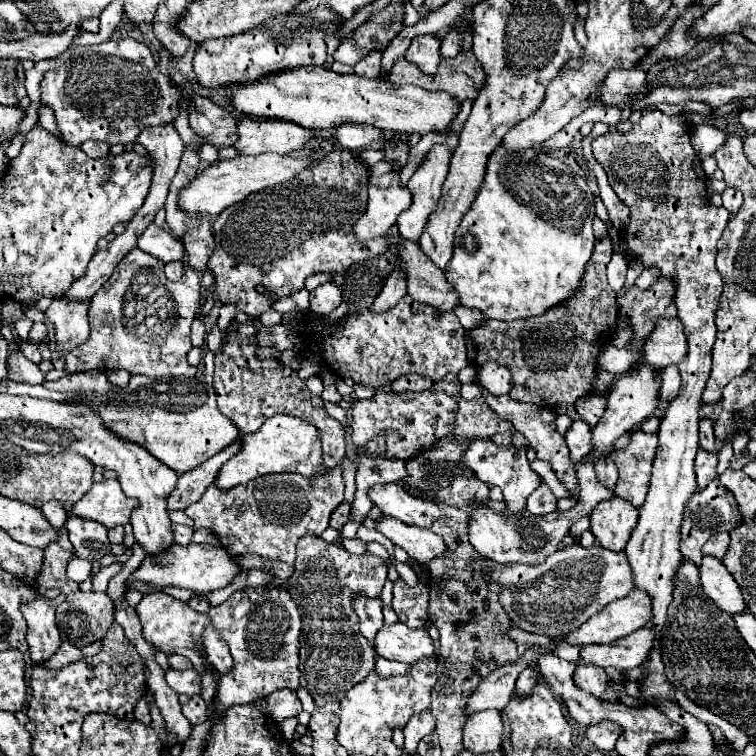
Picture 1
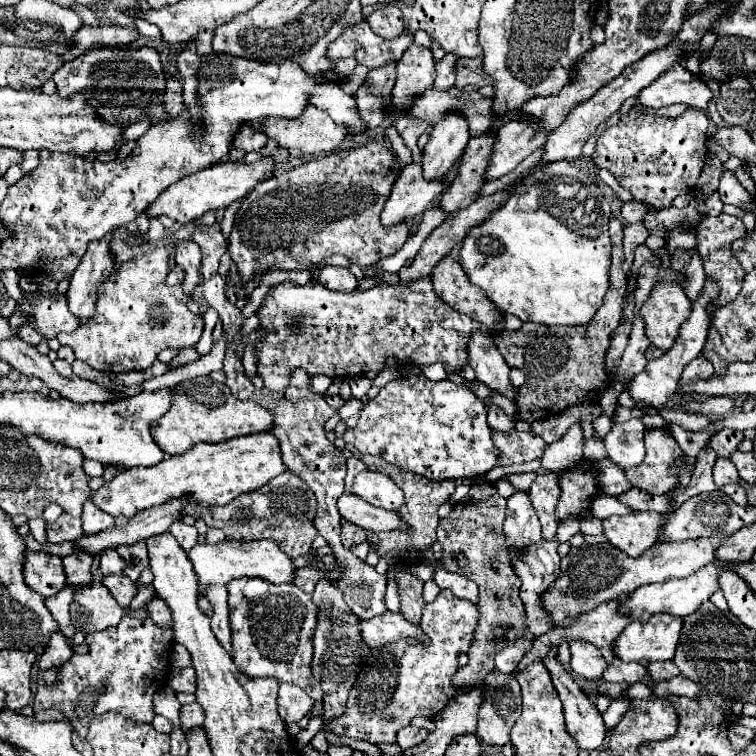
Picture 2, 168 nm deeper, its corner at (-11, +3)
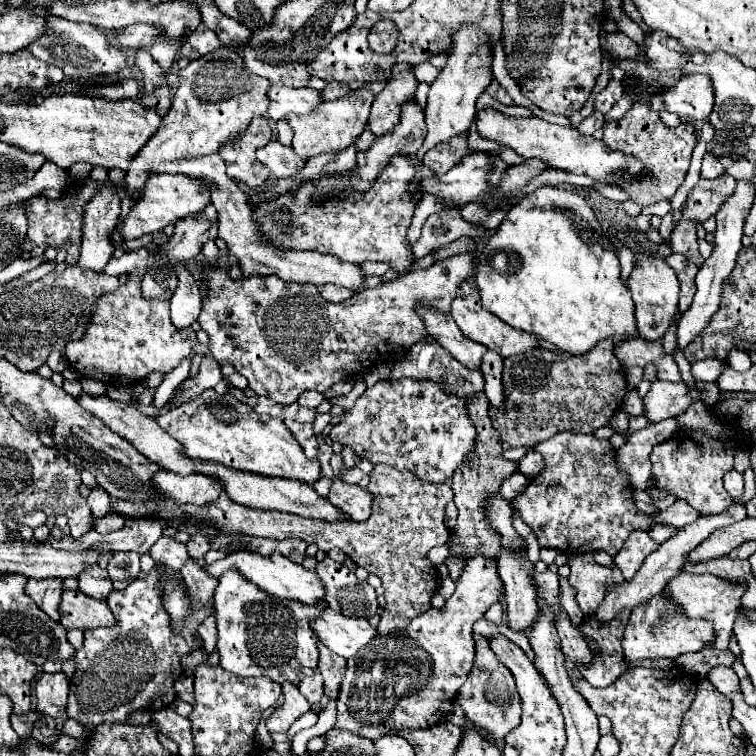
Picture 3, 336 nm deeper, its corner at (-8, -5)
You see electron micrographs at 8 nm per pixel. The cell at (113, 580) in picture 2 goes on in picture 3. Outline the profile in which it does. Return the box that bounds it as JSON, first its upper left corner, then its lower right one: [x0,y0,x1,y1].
[76,565,112,599]

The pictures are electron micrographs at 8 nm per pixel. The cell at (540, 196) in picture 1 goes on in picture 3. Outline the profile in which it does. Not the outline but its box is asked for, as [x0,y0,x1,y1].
[474,187,640,355]

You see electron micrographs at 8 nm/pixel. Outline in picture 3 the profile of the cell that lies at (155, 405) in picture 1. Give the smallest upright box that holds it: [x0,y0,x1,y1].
[156,389,320,485]

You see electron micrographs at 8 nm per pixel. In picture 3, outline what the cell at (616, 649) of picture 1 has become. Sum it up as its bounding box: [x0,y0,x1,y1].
[622,591,716,661]

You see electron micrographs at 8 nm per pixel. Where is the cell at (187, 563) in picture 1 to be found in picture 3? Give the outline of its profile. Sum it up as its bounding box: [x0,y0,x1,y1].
[204,551,326,605]

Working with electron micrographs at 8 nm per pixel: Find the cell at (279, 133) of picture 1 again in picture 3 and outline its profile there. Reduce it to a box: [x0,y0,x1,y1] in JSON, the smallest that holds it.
[286,89,374,159]

